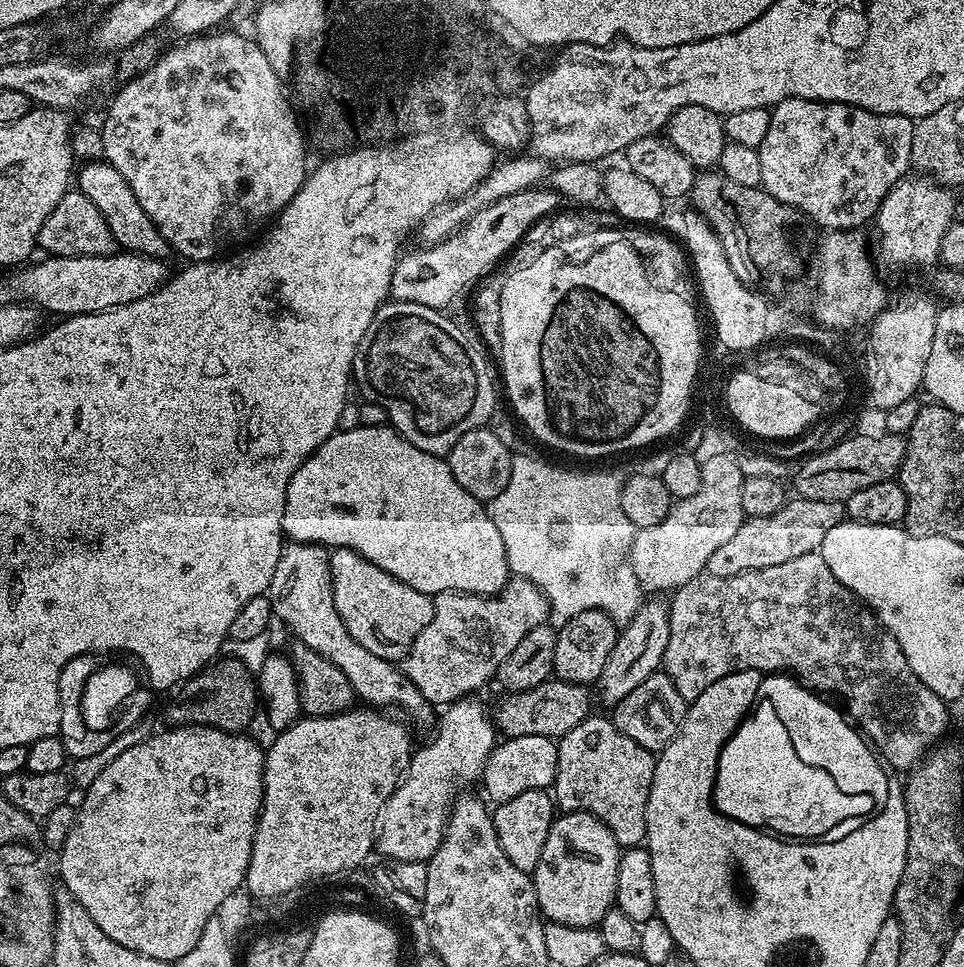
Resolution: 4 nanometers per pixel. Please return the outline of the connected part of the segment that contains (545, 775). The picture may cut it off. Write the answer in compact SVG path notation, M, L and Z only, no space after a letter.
M510 736L501 739L484 763L483 795L493 805L498 805L510 802L510 798L518 798L518 794L526 794L526 790L551 789L556 782L558 766L556 746L557 741L547 736Z

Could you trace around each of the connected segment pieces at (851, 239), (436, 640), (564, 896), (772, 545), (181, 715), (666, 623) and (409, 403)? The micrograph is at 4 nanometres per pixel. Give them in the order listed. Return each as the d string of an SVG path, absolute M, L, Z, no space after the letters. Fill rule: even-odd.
M828 230L823 233L824 237L820 240L820 297L818 300L822 319L828 324L853 324L853 321L858 320L867 325L875 320L886 307L884 288L876 277L877 265L874 260L872 265L872 260L868 257L868 248L864 245L864 234L860 230Z
M509 579L503 592L494 596L475 596L473 592L437 592L432 601L434 618L418 638L414 638L414 646L405 654L402 661L402 671L408 675L410 682L418 686L422 698L433 706L447 706L455 700L471 697L487 680L496 675L498 666L538 626L549 623L550 605L540 593L538 586L528 580Z
M566 812L557 815L550 826L550 834L546 834L546 846L542 846L542 858L530 874L534 882L541 917L553 924L579 928L597 927L603 916L614 907L616 902L618 862L621 851L614 834L610 834L608 827L588 812Z
M799 498L789 499L782 506L782 510L774 514L766 514L764 518L745 518L742 526L725 542L710 554L710 562L706 562L704 572L714 578L734 578L734 574L742 574L750 570L766 570L766 566L778 566L781 562L790 562L793 558L802 558L802 554L819 552L822 546L822 538L826 538L829 530L834 530L841 520L845 519L843 503L839 500L830 502L814 502L813 500L802 500Z
M217 659L184 681L175 693L176 700L168 704L169 725L197 724L223 732L243 733L248 730L256 716L256 708L258 712L258 684L253 669L251 672L240 660L224 659Z
M645 602L640 606L640 612L619 629L614 650L610 650L610 658L606 658L606 666L602 666L602 674L598 681L601 688L600 696L614 706L635 690L641 682L646 682L650 674L654 674L664 663L666 642L670 642L670 618L668 604L651 604Z
M389 299L381 304L380 309L374 314L374 318L370 322L370 326L366 330L366 334L362 338L362 342L356 351L356 357L352 363L352 380L360 387L360 392L364 395L363 399L369 404L380 404L386 410L388 415L388 424L395 428L396 431L402 433L405 438L414 446L418 446L418 450L426 450L430 454L443 457L454 446L454 442L458 442L458 438L462 438L462 434L466 434L475 428L485 427L491 421L493 412L497 411L496 404L496 388L498 392L498 384L492 381L492 372L488 369L488 364L484 361L485 353L472 345L472 340L451 320L450 317L444 316L441 309L431 308L430 306L422 306L414 302L402 302L401 300Z

